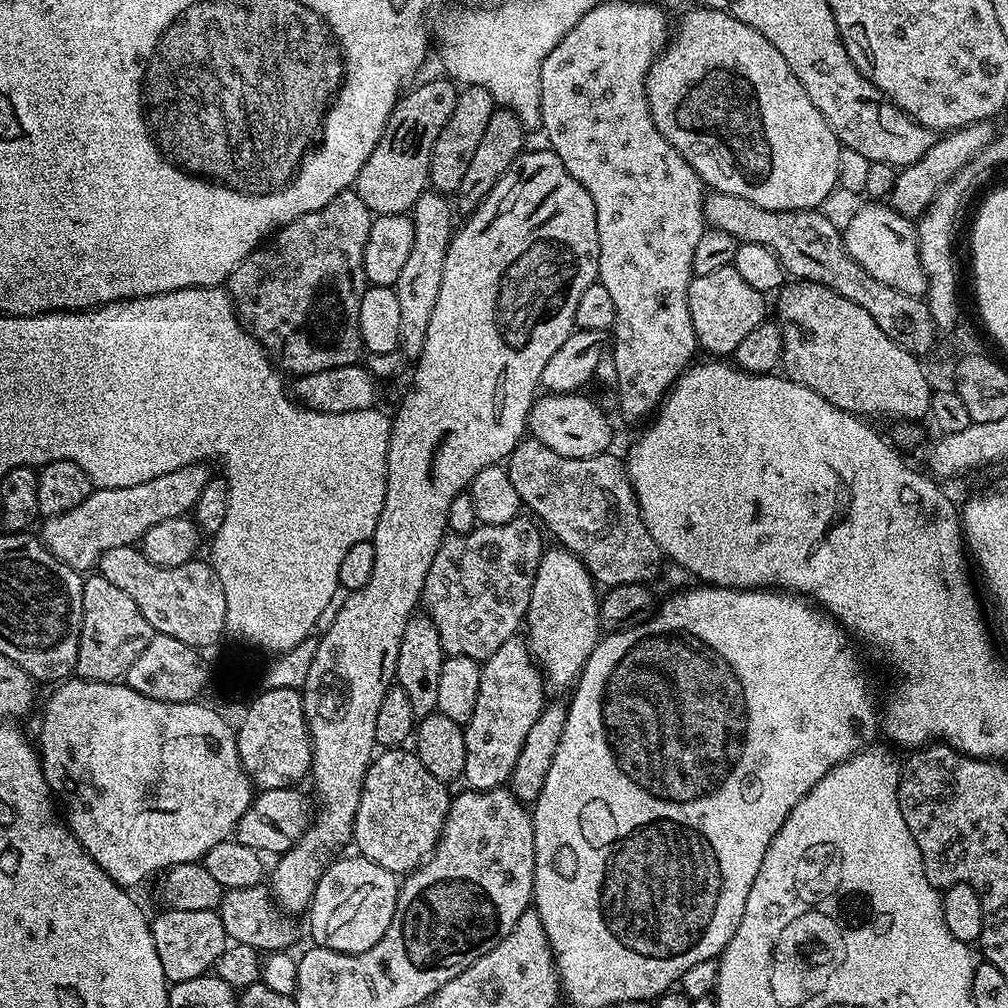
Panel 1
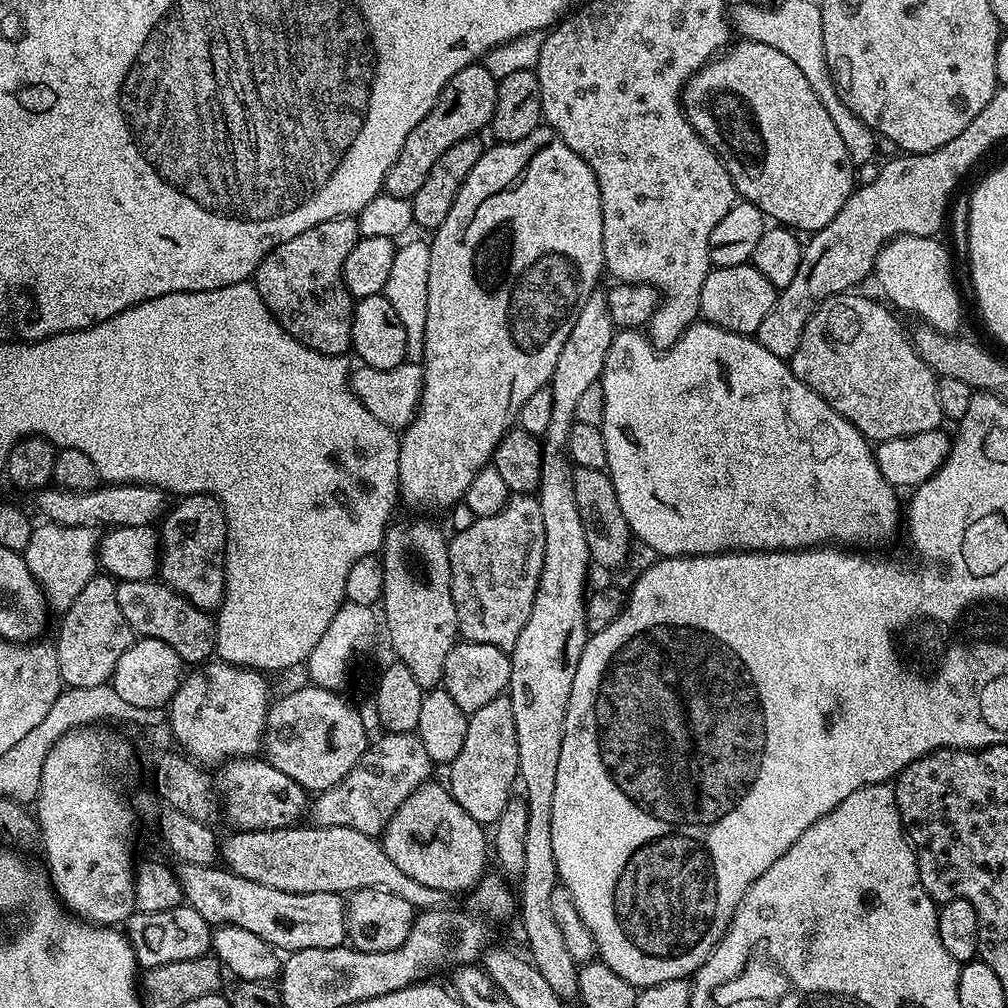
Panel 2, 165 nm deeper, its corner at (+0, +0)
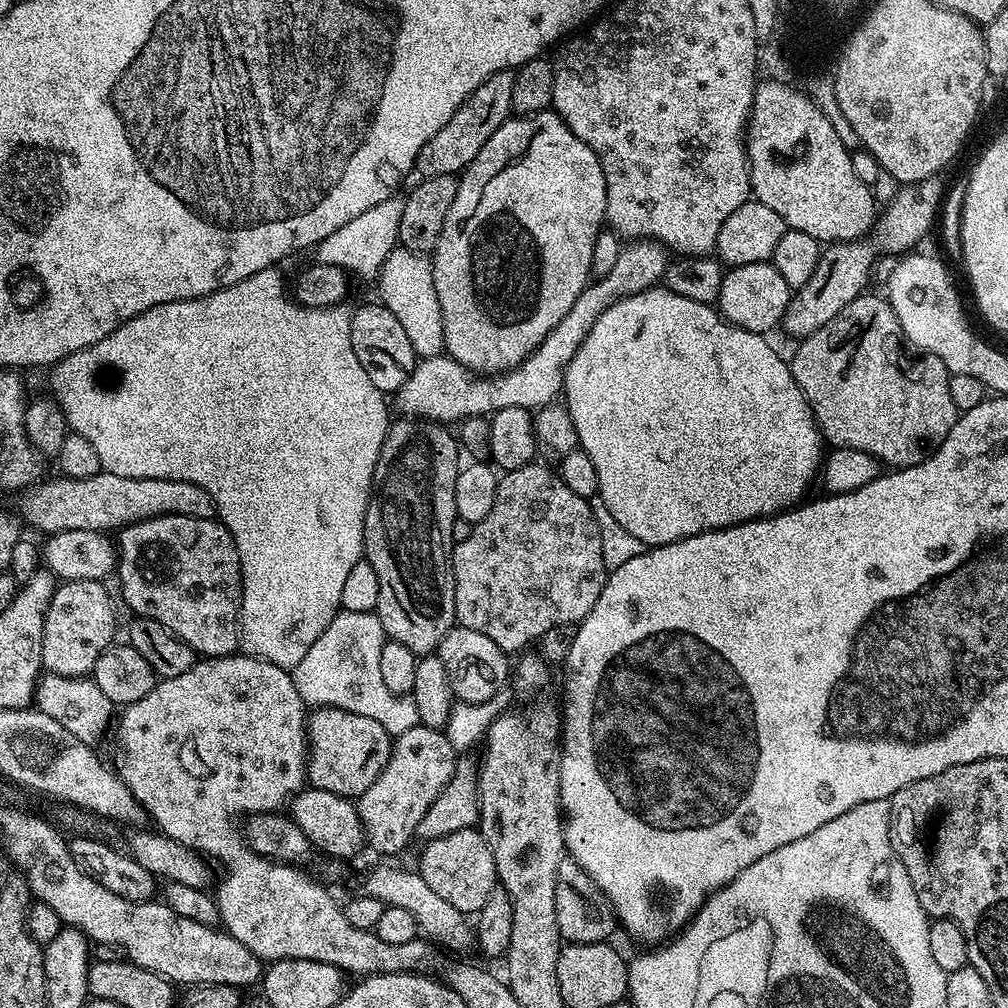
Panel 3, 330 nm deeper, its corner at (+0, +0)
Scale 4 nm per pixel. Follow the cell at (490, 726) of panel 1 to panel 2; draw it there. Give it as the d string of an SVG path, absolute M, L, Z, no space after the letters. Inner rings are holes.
M501 694L494 702L486 702L482 710L471 713L466 726L466 742L458 750L458 758L447 765L449 794L481 826L495 825L497 818L506 810L510 799L508 791L512 783L517 783L518 770L518 734L514 734L514 710L507 695Z

